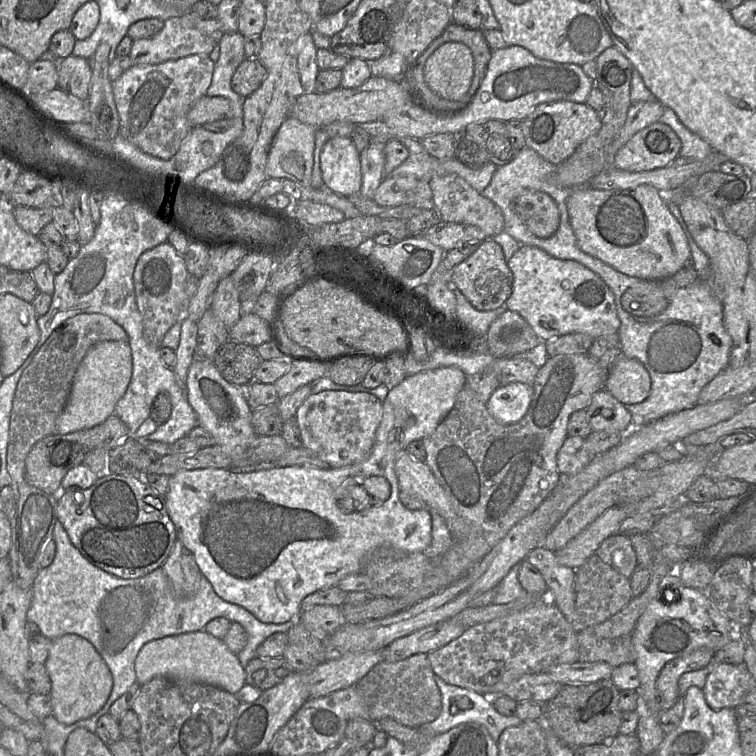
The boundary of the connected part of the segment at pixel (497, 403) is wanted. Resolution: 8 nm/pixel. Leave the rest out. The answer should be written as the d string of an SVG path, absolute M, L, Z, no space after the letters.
M513 382L499 386L491 394L486 406L488 412L500 424L509 425L520 421L527 413L534 387Z

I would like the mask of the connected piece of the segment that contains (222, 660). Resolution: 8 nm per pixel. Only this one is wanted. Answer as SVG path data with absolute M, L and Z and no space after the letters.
M205 630L167 636L146 643L135 660L136 681L143 685L155 677L165 677L176 684L200 683L221 688L236 695L246 684L245 669L239 662L237 654L227 647L225 642Z

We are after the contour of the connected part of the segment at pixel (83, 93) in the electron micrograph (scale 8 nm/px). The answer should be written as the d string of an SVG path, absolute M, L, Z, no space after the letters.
M70 55L58 62L57 88L86 101L91 76L92 68L88 59Z

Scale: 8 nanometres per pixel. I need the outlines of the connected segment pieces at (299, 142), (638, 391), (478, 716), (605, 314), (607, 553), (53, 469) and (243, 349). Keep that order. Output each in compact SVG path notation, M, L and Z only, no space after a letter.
M288 116L275 134L268 152L265 173L271 178L289 179L295 182L302 193L300 200L311 200L327 204L340 210L346 219L362 216L348 197L334 193L326 188L313 188L311 185L313 170L313 152L315 147L315 131L312 125L300 122L293 116Z
M620 355L608 370L605 389L623 405L638 404L649 396L651 378L640 361Z
M436 675L435 682L441 693L441 712L432 722L418 727L424 734L438 735L460 724L474 722L485 726L491 737L495 741L498 741L500 734L504 729L517 726L522 722L515 715L505 716L498 713L491 703L491 696L482 695L470 689L448 684Z
M520 245L507 265L513 274L513 288L504 306L523 317L542 341L570 333L584 333L592 338L618 333L620 320L614 295L604 280L584 265L574 260L552 257L542 249L528 245Z
M616 533L605 538L595 553L603 562L626 578L637 566L637 557L628 534Z
M114 414L101 424L89 429L64 435L46 436L33 445L25 459L25 479L31 486L53 495L60 488L65 474L81 465L88 452L94 449L110 451L130 436L126 424Z
M228 339L217 349L212 362L226 381L239 388L245 388L254 381L254 373L262 360L255 347Z

